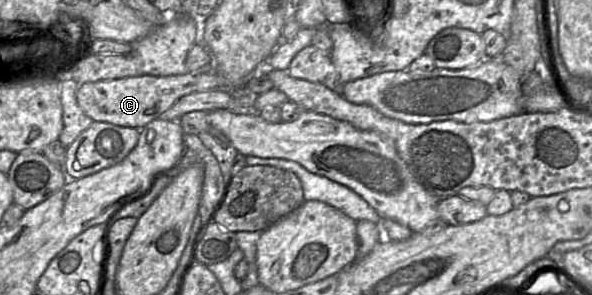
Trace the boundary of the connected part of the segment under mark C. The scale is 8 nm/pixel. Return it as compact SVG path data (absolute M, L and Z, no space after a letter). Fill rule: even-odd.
M217 72L185 73L182 75L139 75L115 80L87 82L79 86L77 104L93 121L108 122L121 127L142 129L158 118L179 98L192 92L226 88Z

